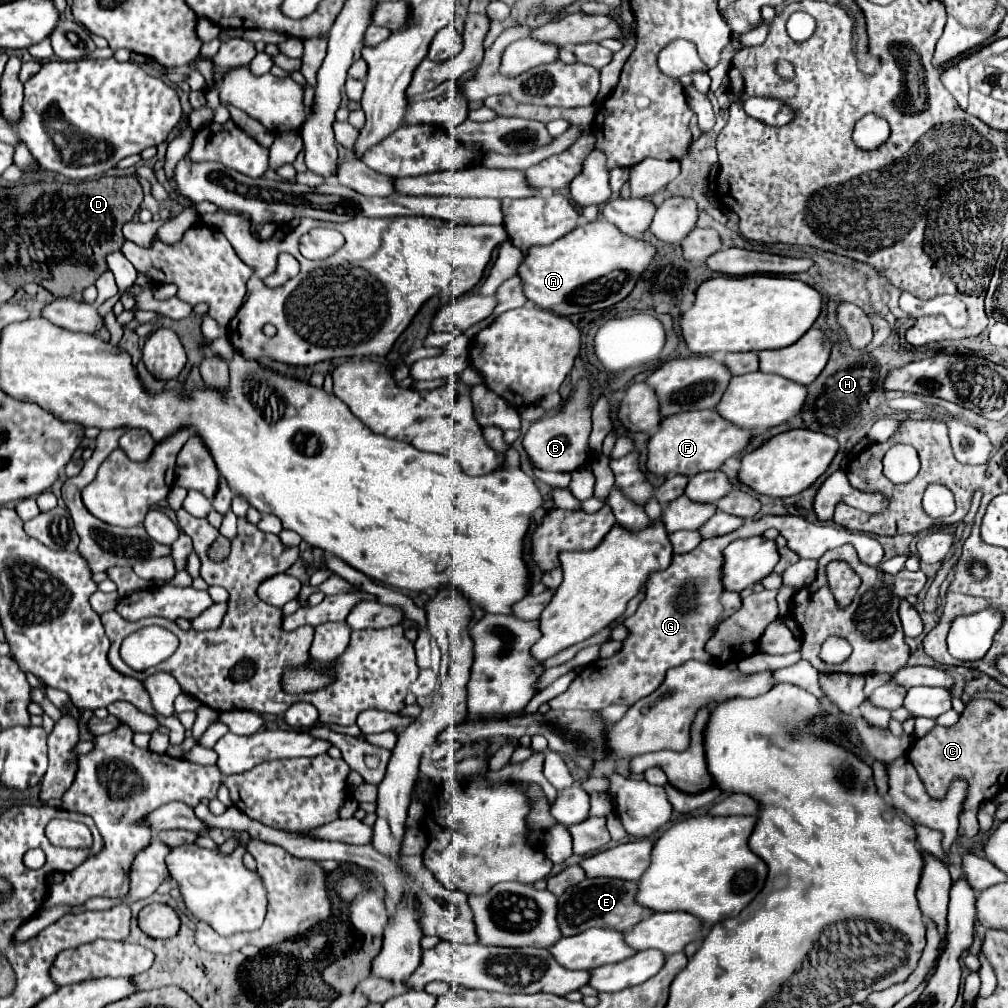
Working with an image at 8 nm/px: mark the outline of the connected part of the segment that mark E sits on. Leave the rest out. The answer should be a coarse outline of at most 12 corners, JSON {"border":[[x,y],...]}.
{"border":[[585,879],[559,897],[563,937],[631,931],[653,915],[635,881]]}

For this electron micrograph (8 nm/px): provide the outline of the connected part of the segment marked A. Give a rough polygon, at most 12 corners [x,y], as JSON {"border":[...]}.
{"border":[[593,221],[529,255],[505,241],[479,293],[517,275],[557,315],[623,301],[657,255]]}

